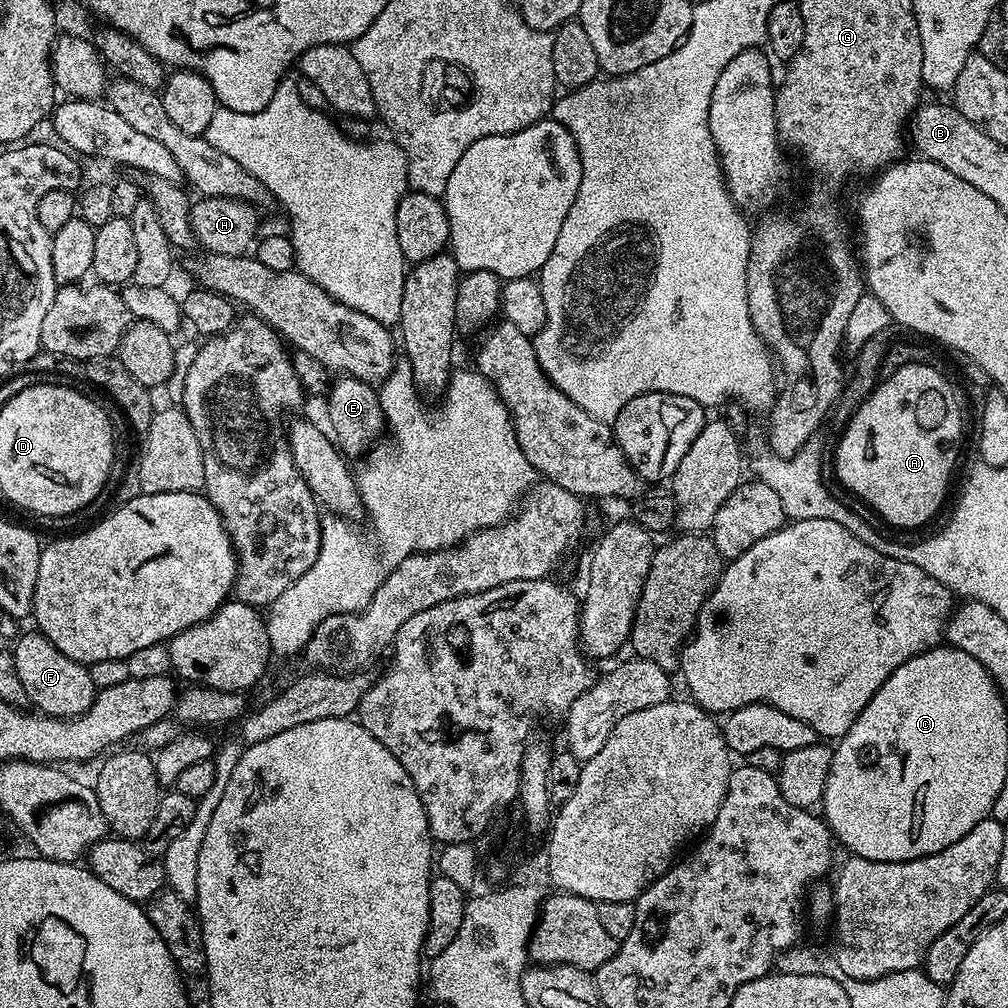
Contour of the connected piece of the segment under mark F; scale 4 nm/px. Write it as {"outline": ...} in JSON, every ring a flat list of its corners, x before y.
{"outline":[[31,631,17,636,11,649,14,666,18,666,18,678,22,686,26,686,28,704,45,716,55,716,61,720,81,716,90,710,98,691,94,682,90,682,87,667,74,662,74,658,66,658,66,654,62,654,62,650,58,650,58,646,54,646,54,642,50,642,50,638,46,638,40,631]]}

